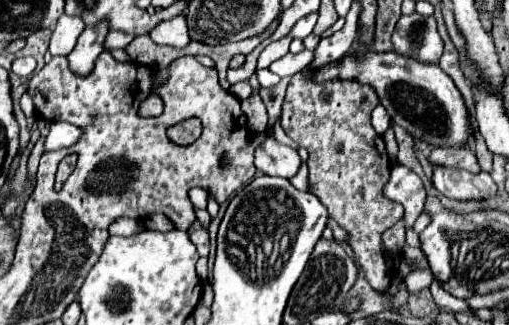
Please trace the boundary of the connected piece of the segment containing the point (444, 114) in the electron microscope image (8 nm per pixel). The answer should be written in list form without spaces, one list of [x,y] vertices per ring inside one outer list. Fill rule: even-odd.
[[[366,52],[360,58],[344,58],[322,66],[316,78],[320,82],[332,78],[354,78],[362,84],[374,86],[380,104],[388,110],[392,122],[402,126],[412,138],[426,144],[442,148],[470,146],[470,138],[474,138],[476,128],[472,126],[466,102],[442,68],[398,56],[396,52]]]

